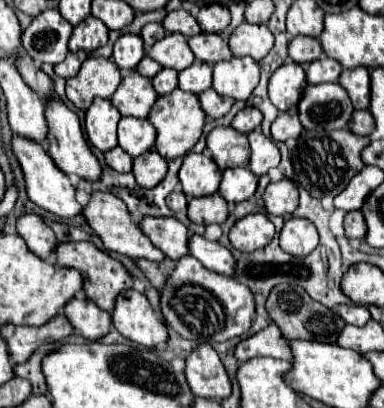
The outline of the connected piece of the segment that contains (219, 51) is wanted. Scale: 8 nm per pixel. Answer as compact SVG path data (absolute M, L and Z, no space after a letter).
M201 32L193 38L189 38L189 46L191 46L191 52L195 54L195 58L205 64L215 64L215 62L233 58L227 42L219 34Z

